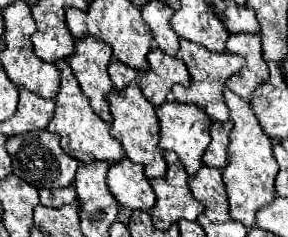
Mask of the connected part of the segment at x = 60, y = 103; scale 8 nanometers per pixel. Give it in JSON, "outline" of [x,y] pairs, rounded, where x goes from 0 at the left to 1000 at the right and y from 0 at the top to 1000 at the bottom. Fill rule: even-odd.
{"outline":[[[198,257],[198,283],[212,291],[212,376],[191,418],[191,494],[170,511],[163,544],[212,578],[212,620],[233,654],[295,696],[309,696],[316,679],[372,679],[378,696],[420,679],[434,646],[420,603],[385,570],[385,527],[330,485],[302,409],[288,409],[288,384],[274,376],[274,350],[240,274],[226,257]]]}

